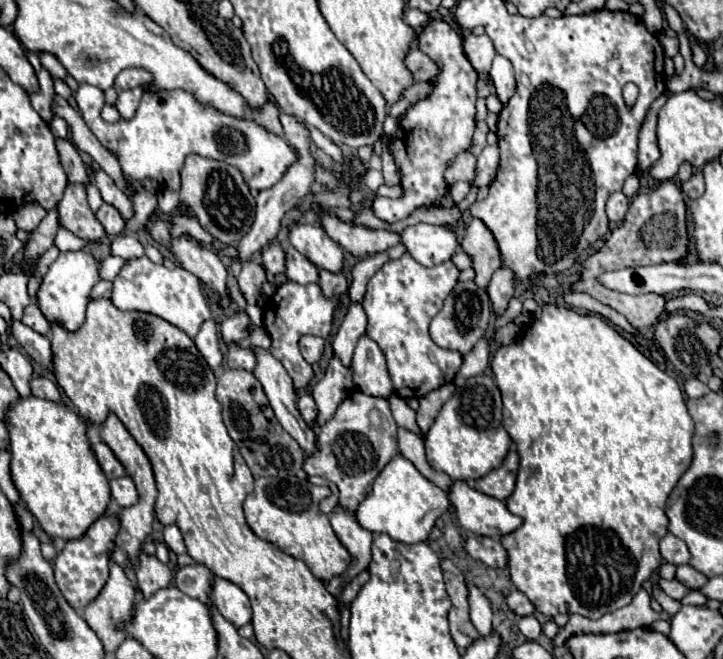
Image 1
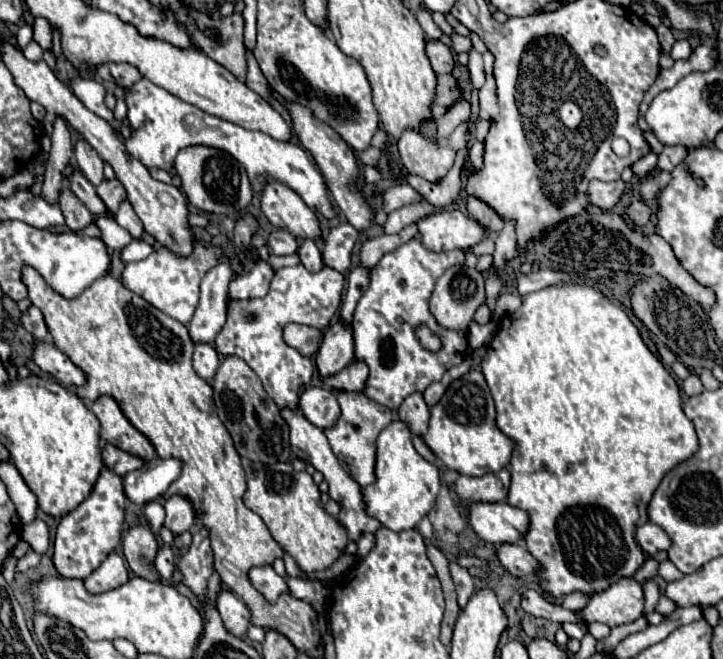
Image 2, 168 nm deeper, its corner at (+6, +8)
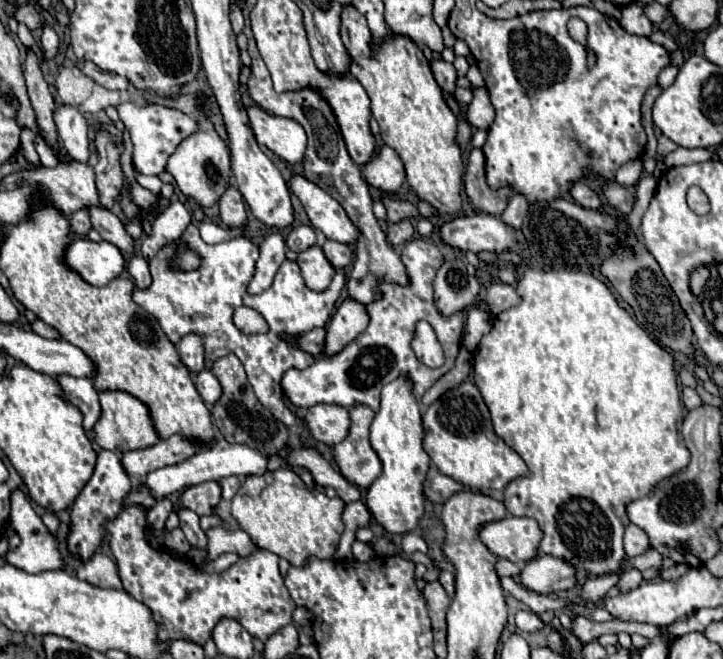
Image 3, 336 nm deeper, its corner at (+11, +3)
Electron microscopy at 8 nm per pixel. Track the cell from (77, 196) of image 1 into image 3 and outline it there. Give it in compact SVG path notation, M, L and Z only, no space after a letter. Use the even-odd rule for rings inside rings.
M81 208L81 210L73 212L73 214L69 216L69 222L71 222L71 230L73 230L77 236L85 236L85 234L91 230L89 208Z

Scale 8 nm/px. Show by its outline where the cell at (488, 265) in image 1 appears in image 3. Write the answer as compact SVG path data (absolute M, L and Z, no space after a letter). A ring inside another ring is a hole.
M473 148L469 154L469 164L465 172L465 192L471 198L473 206L481 212L501 216L507 208L507 202L513 194L509 186L491 190L485 178L485 154L481 148Z

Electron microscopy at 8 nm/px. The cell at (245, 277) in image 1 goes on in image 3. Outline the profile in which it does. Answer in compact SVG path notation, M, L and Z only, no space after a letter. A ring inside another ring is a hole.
M229 186L225 194L219 198L219 212L221 212L223 224L227 226L241 226L247 222L245 202L241 192L235 186Z

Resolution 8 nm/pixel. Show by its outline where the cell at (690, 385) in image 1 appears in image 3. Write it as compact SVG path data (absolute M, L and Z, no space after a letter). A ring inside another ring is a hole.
M683 388L683 404L687 406L687 410L693 410L693 408L697 408L697 406L701 406L703 402L701 402L701 398L699 398L699 394L695 392L695 390L691 390L691 388Z

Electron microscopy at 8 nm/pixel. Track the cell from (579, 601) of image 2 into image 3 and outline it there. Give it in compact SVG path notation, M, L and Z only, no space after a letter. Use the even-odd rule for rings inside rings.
M617 572L589 578L589 580L585 582L585 586L583 586L583 598L585 598L587 602L599 602L617 582L619 582L619 574L617 574Z

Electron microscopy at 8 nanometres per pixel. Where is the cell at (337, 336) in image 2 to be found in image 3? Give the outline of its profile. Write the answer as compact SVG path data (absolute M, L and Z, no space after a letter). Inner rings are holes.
M345 298L327 326L325 352L327 354L339 352L345 344L353 342L367 328L367 324L369 324L367 306L353 300L353 298Z

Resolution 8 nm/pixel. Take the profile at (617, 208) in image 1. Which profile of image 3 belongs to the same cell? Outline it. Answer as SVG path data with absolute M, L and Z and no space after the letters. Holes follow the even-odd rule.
M573 182L573 186L569 188L569 194L571 194L571 198L573 198L577 204L581 204L583 208L597 210L597 208L601 206L599 194L597 194L591 186L587 186L585 182Z

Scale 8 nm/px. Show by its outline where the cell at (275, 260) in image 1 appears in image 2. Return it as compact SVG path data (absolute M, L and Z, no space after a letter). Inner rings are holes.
M276 229L268 235L268 247L274 255L292 255L298 251L298 241L284 229Z

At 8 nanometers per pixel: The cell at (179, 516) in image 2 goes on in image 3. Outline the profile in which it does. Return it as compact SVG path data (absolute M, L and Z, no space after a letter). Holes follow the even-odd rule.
M211 480L187 488L183 496L177 500L175 510L181 508L181 504L185 504L185 508L199 510L199 516L213 516L219 506L219 500L221 500L221 484Z

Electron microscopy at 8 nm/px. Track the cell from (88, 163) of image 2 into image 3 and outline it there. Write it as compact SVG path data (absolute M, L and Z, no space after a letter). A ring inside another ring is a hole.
M69 104L57 106L53 112L53 120L57 126L59 140L63 142L63 148L67 154L77 162L89 160L89 126L85 116Z

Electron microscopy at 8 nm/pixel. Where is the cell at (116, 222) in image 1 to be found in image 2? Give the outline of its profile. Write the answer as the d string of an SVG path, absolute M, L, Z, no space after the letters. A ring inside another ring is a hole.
M104 179L96 187L96 191L98 191L98 197L104 201L108 213L112 213L112 215L118 211L118 205L124 199L124 193L126 193L124 187L122 187L122 183L118 183L118 179L114 179L114 181L106 181Z

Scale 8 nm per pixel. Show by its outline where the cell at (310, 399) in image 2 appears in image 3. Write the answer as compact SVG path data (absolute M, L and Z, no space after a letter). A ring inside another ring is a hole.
M317 404L305 414L305 422L315 440L329 446L339 444L349 434L349 410L335 404Z

